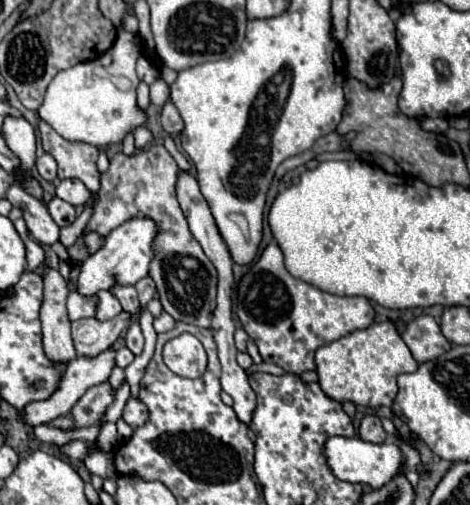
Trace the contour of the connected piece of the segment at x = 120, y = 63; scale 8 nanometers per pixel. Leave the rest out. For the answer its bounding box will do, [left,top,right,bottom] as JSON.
[38,29,146,147]

